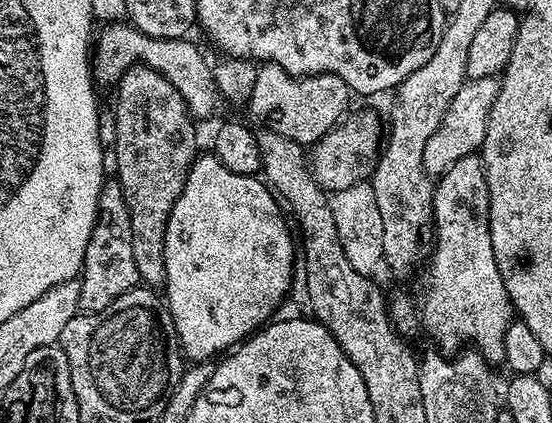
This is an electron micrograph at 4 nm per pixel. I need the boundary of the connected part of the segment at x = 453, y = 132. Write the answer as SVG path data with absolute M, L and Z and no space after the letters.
M496 77L484 79L468 78L463 88L449 101L449 109L445 109L445 117L425 145L423 164L428 175L438 177L443 175L453 164L461 161L461 157L476 154L485 141L485 133L489 129L489 109L493 109L493 101L497 101L500 80Z

